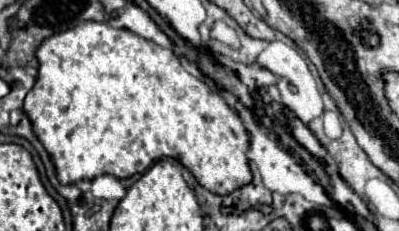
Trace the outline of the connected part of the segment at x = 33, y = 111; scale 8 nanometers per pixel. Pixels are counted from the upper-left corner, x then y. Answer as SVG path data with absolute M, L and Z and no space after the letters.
M91 21L91 23L79 23L79 27L73 27L71 31L61 31L59 35L51 35L51 39L47 39L47 43L43 43L43 47L39 47L37 59L39 59L37 83L27 93L23 109L25 109L25 113L29 115L29 119L33 123L35 135L39 137L39 141L45 145L45 149L53 157L53 163L55 163L55 169L57 169L57 177L59 177L59 181L63 185L77 183L81 179L93 179L93 177L103 175L103 173L115 175L119 179L125 179L125 177L131 177L131 175L137 175L137 173L145 173L161 157L173 157L173 159L181 161L207 191L211 191L215 195L221 195L221 197L229 195L229 193L233 193L233 191L237 191L237 189L241 189L241 187L251 183L253 173L249 169L249 157L247 157L249 131L245 129L241 117L205 81L189 75L181 67L177 55L171 49L163 49L163 47L155 45L153 41L147 41L147 39L127 31L127 29L117 29L117 27L109 25L109 23Z

